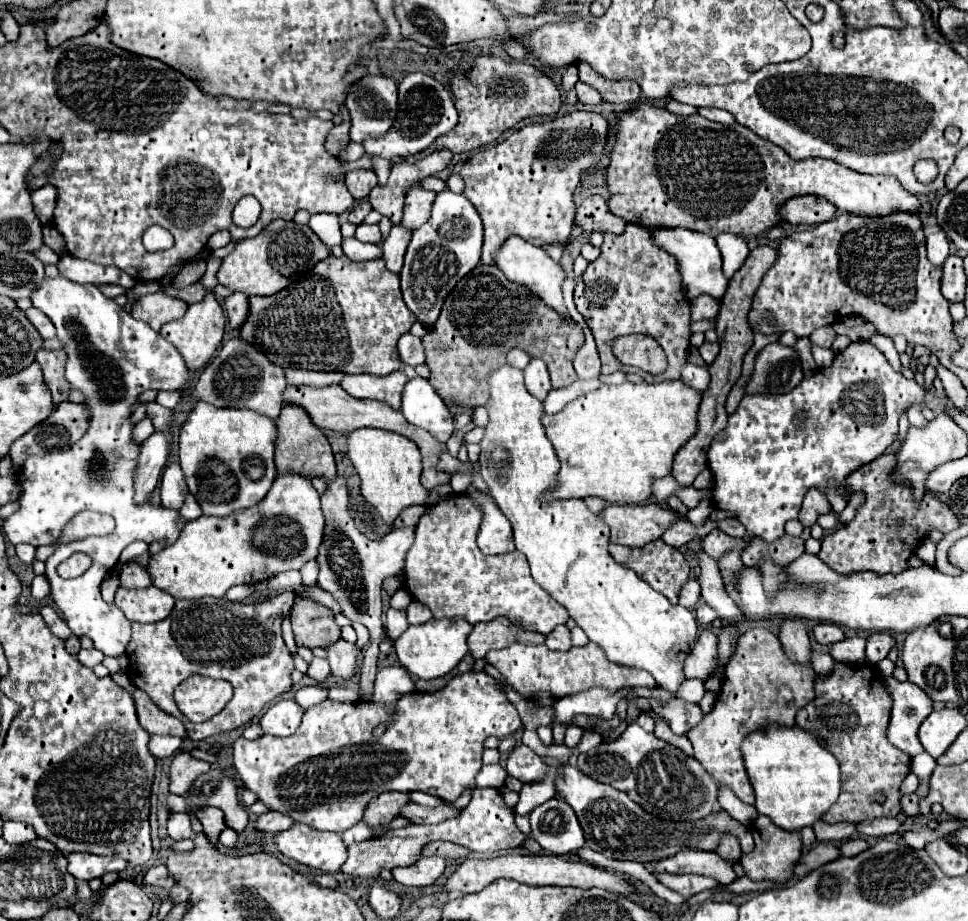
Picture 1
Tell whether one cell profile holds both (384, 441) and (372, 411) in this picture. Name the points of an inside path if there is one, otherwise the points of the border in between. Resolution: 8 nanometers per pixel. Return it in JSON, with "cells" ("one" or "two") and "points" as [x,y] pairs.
{"cells":"two","points":[[345,434],[357,428],[378,428],[396,432],[415,442],[422,456],[420,481],[430,491]]}

